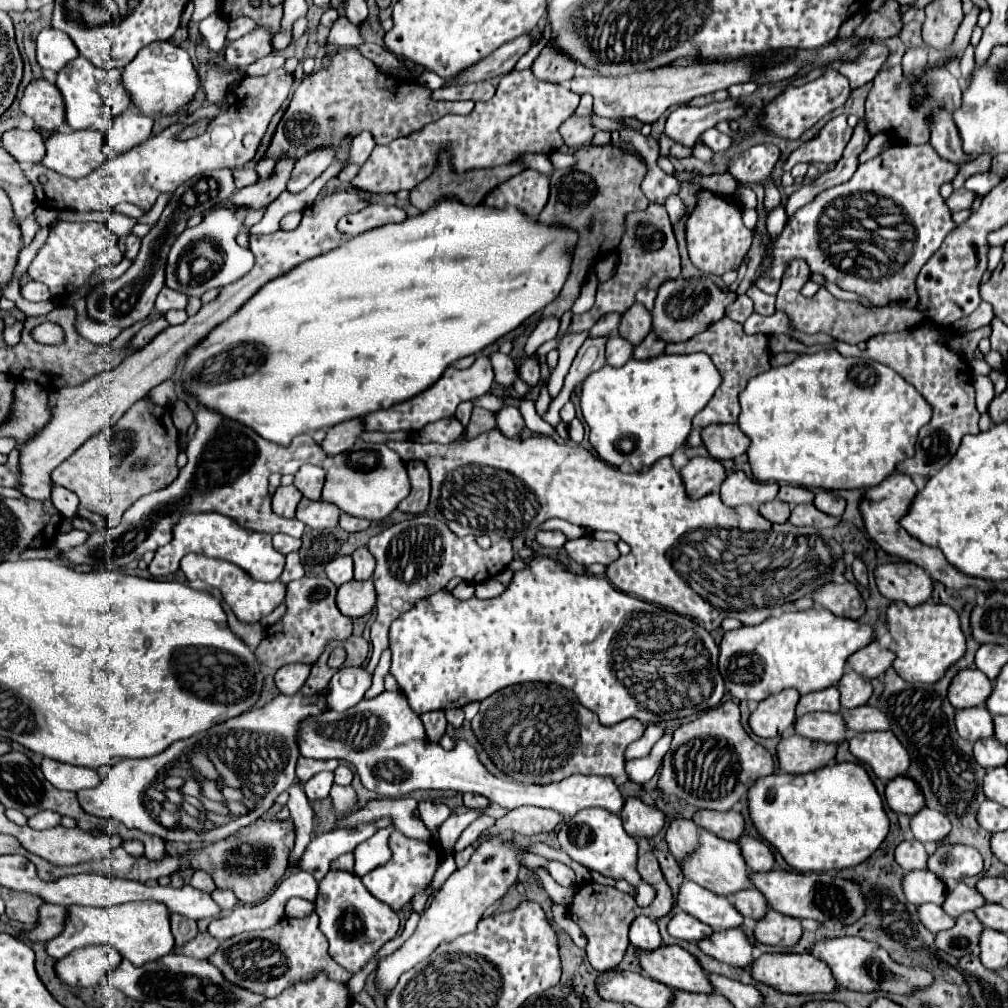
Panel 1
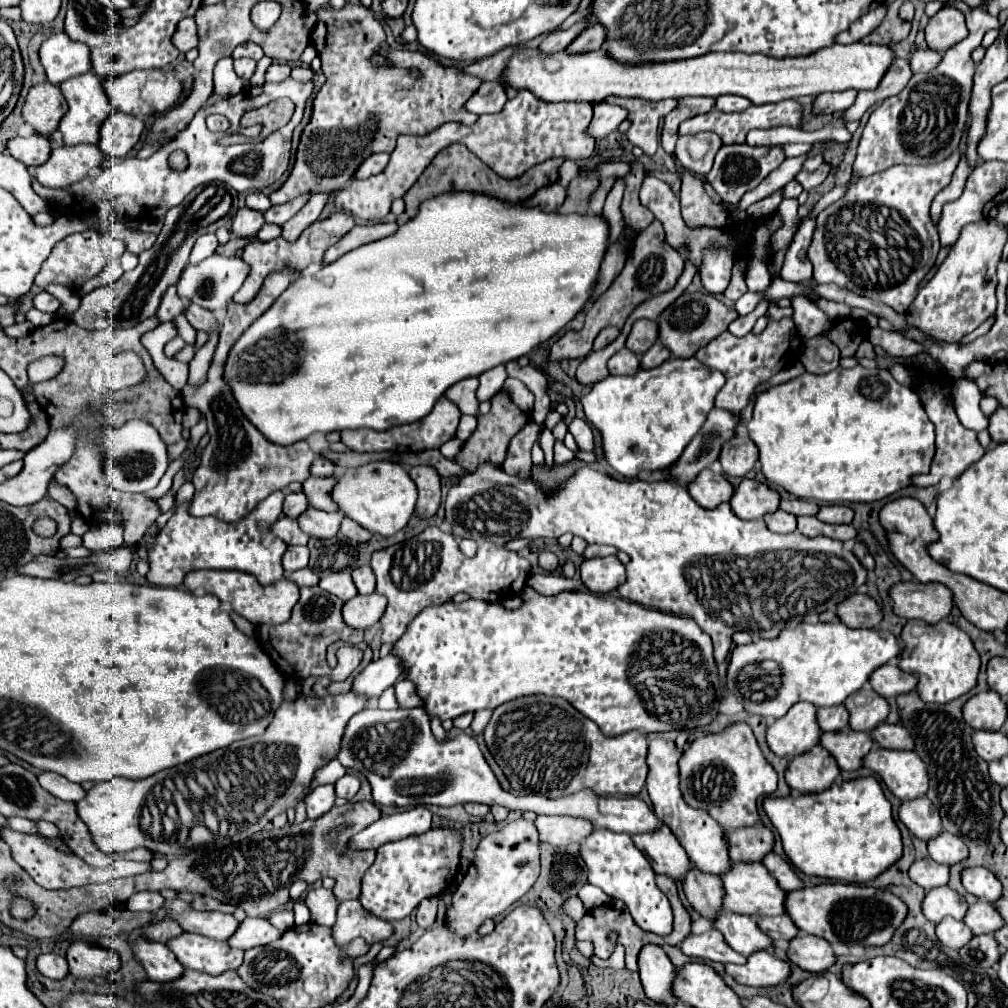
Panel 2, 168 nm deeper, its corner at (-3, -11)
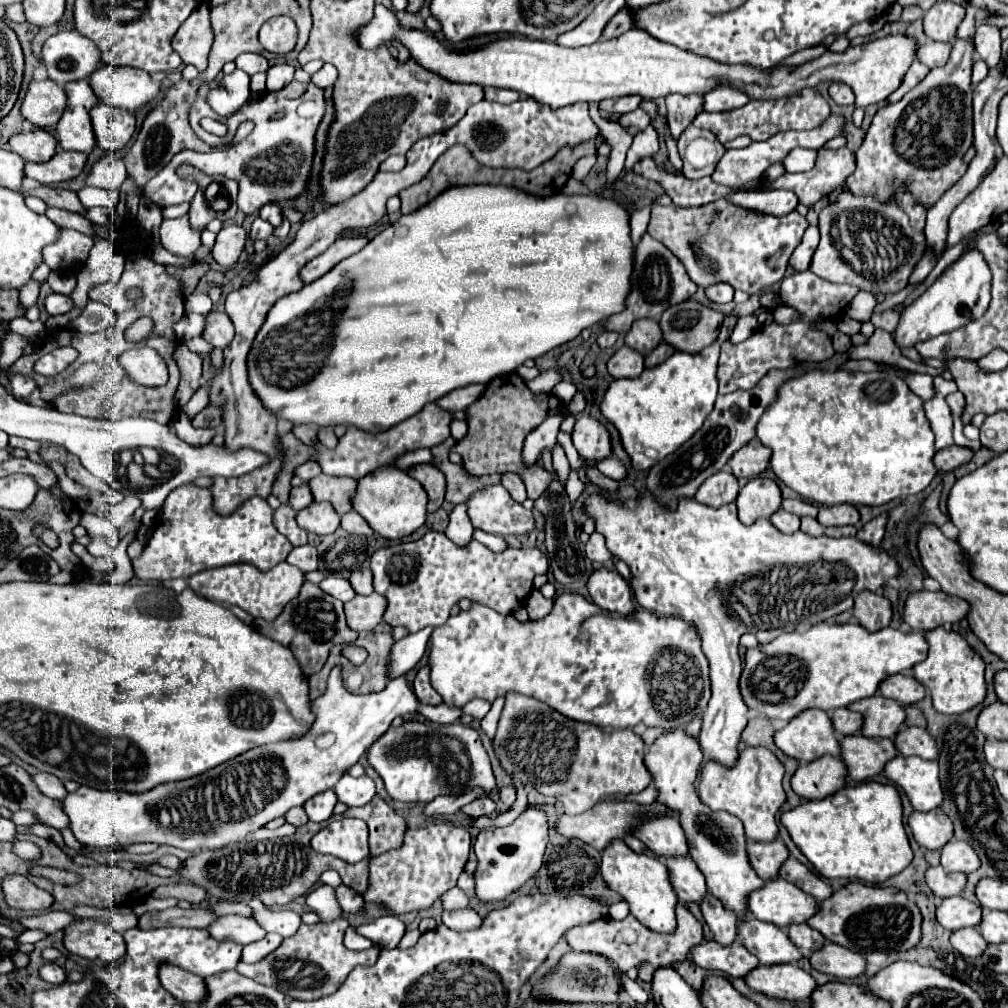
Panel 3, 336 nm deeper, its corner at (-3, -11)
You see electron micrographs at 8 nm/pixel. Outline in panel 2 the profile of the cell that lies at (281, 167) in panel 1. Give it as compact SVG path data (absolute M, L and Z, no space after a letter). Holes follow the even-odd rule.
M240 208L234 216L230 232L238 238L250 238L250 236L256 236L256 232L262 228L262 224L264 224L262 212L256 212L250 208Z

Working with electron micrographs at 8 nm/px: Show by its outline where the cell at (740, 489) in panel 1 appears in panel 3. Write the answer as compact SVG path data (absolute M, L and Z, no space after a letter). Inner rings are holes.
M752 478L736 498L738 518L742 524L752 524L758 518L770 518L780 508L780 502L780 488L774 480Z

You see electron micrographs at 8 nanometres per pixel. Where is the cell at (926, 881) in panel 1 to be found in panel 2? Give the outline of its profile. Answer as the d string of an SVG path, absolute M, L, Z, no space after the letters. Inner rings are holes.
M948 886L934 888L934 890L926 892L924 916L932 924L938 924L944 916L952 916L956 920L962 920L966 916L966 912L968 912L968 902L964 900L964 896L950 890Z

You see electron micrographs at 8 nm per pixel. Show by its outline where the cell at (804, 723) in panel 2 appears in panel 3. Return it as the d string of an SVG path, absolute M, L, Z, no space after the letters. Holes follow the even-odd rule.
M818 708L804 710L792 718L786 728L774 734L774 742L786 756L796 758L800 764L812 762L824 754L840 754L830 716Z

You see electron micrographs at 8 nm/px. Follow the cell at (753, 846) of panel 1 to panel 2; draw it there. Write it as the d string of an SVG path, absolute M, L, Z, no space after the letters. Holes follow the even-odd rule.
M770 852L770 854L762 860L762 864L764 864L764 866L770 870L770 874L778 880L778 884L780 884L782 890L790 892L790 890L800 890L800 888L804 886L802 880L798 878L798 874L794 872L794 868L792 868L782 856Z

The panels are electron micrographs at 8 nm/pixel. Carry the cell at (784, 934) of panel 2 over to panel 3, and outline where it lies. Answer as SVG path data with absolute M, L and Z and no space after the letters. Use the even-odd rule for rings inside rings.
M796 924L788 928L788 938L796 944L796 948L808 958L810 952L814 952L816 948L820 948L826 940L820 932L816 932L814 928L810 928L808 924Z

